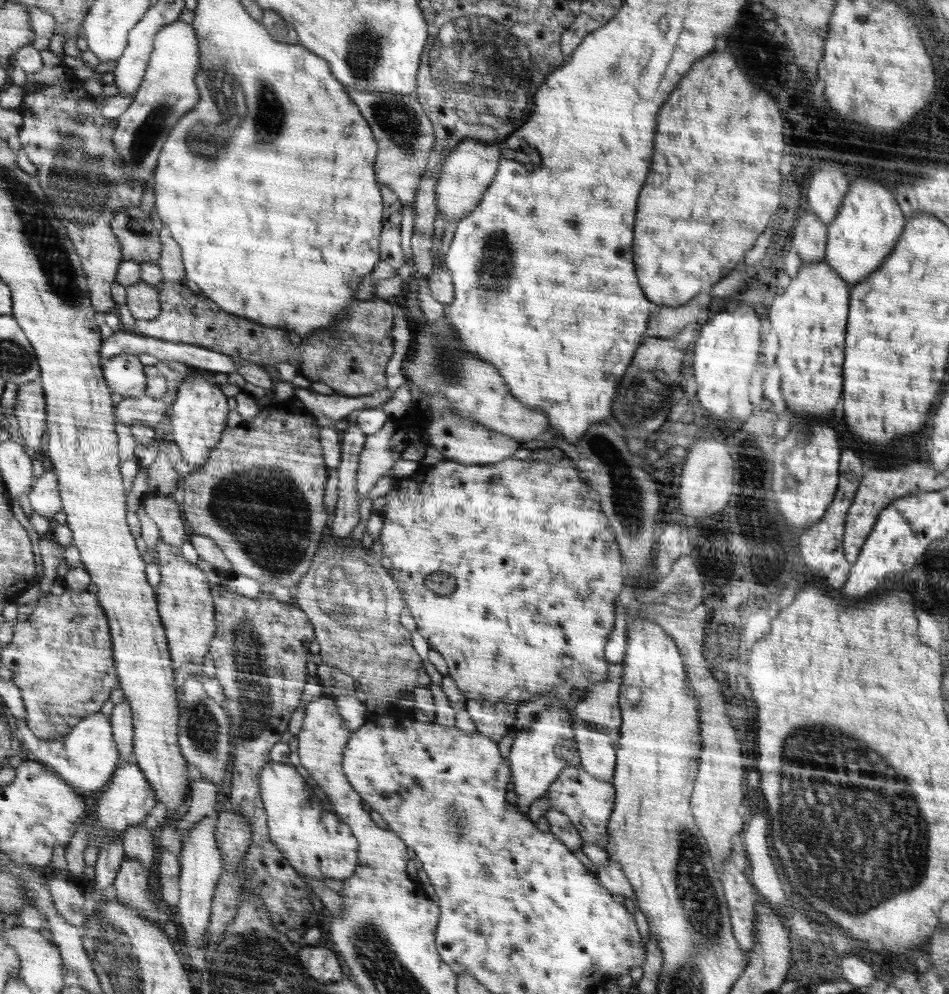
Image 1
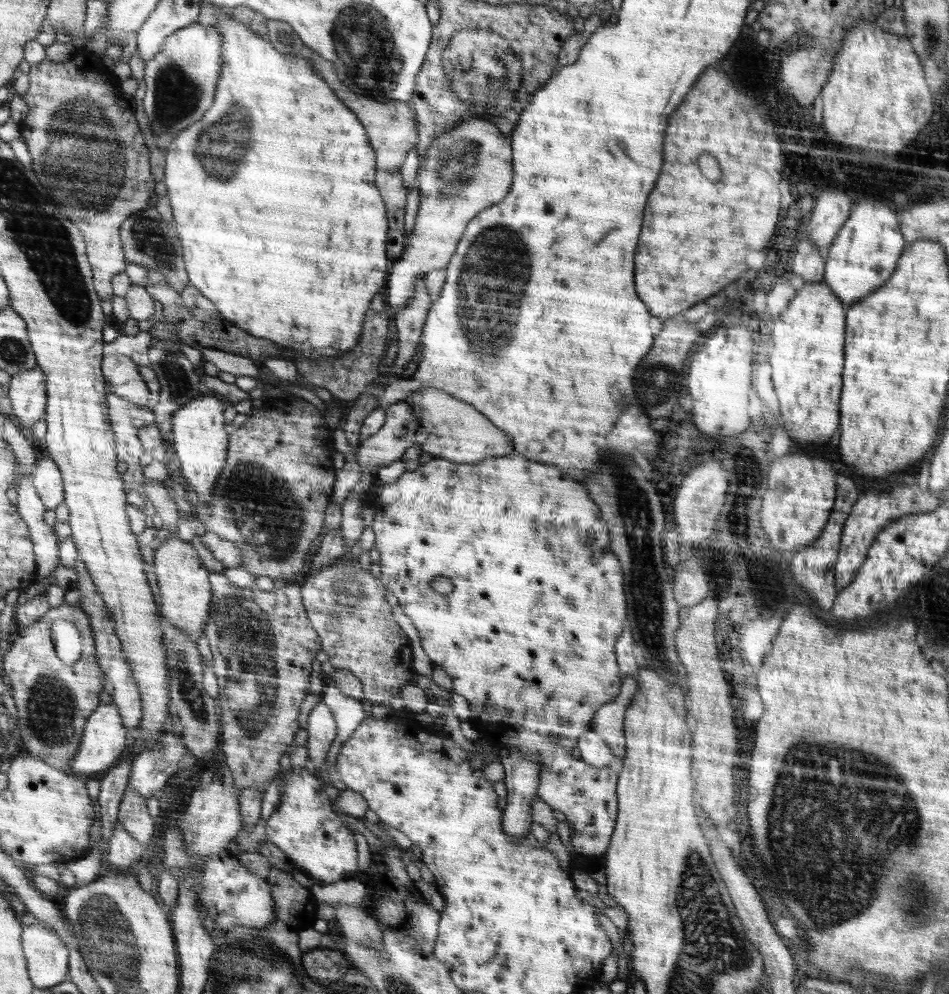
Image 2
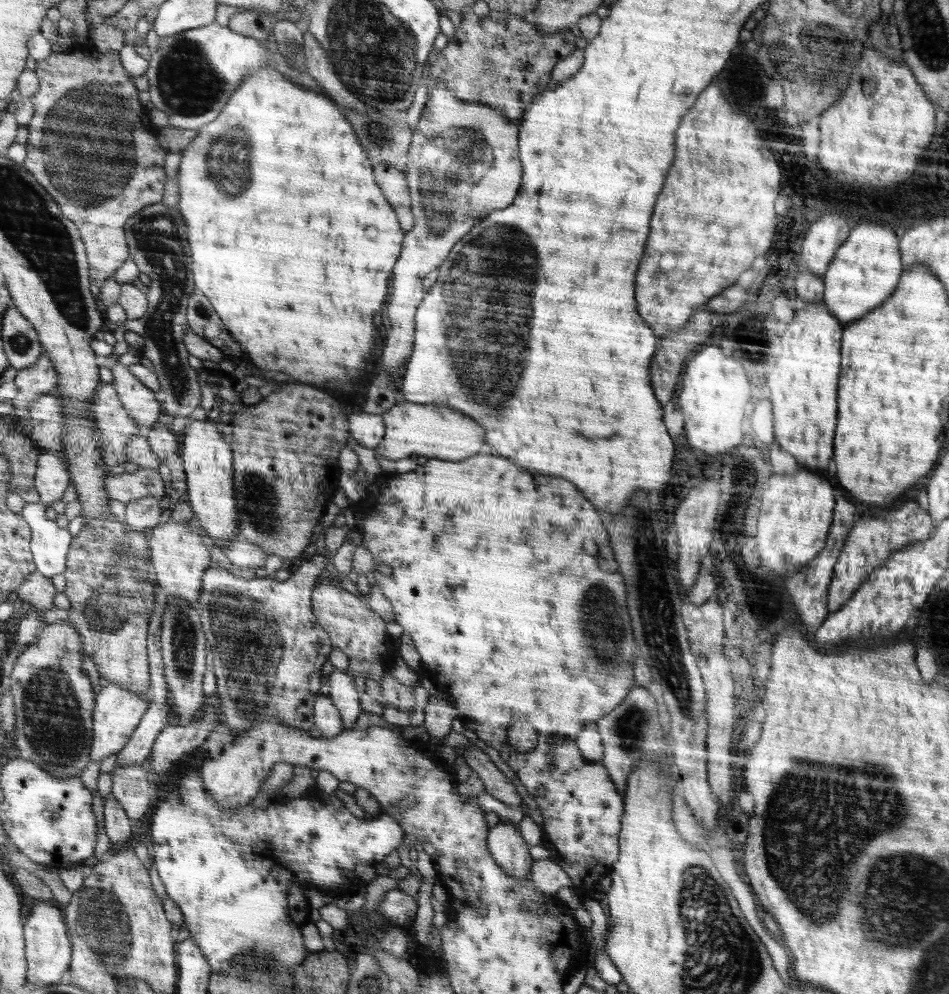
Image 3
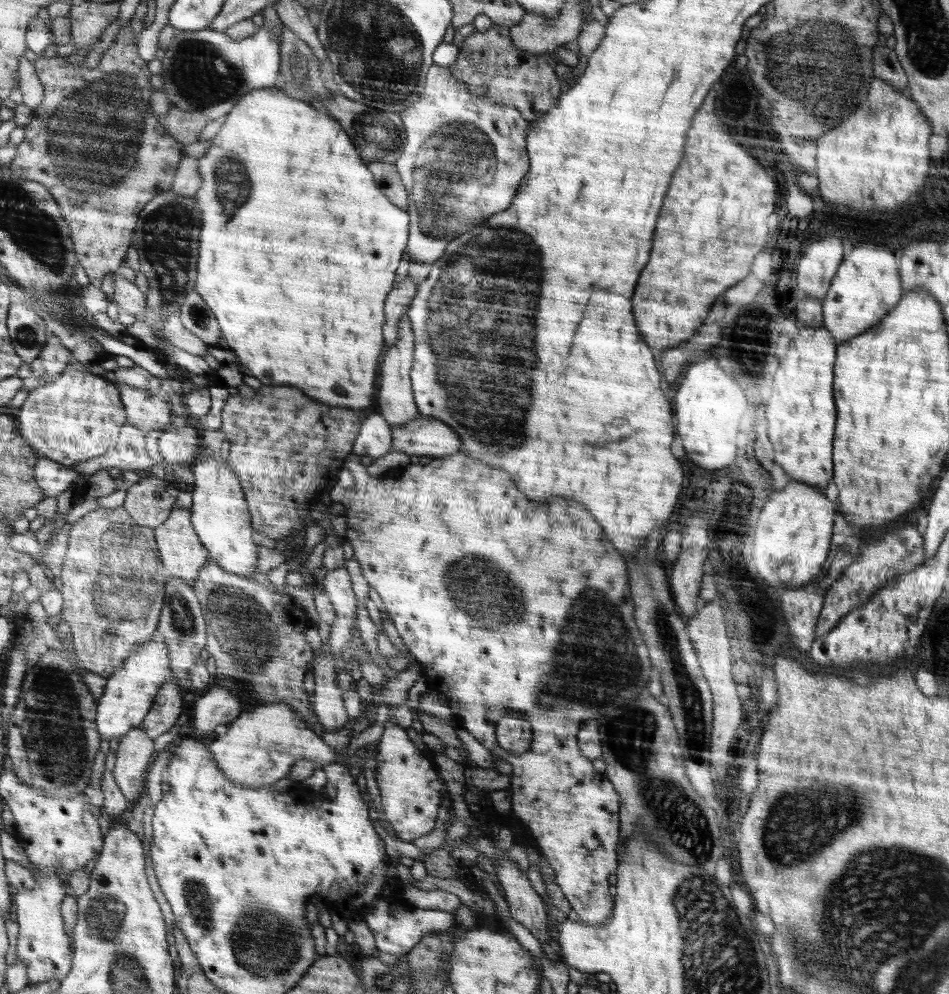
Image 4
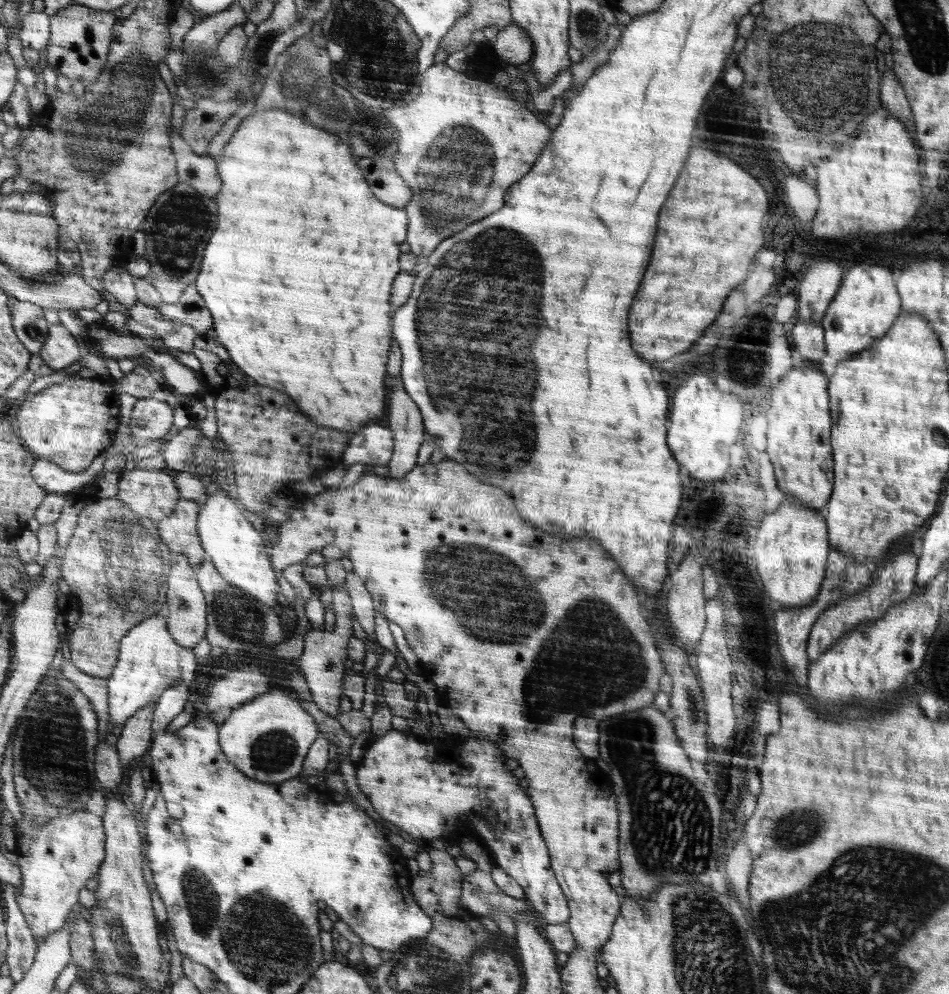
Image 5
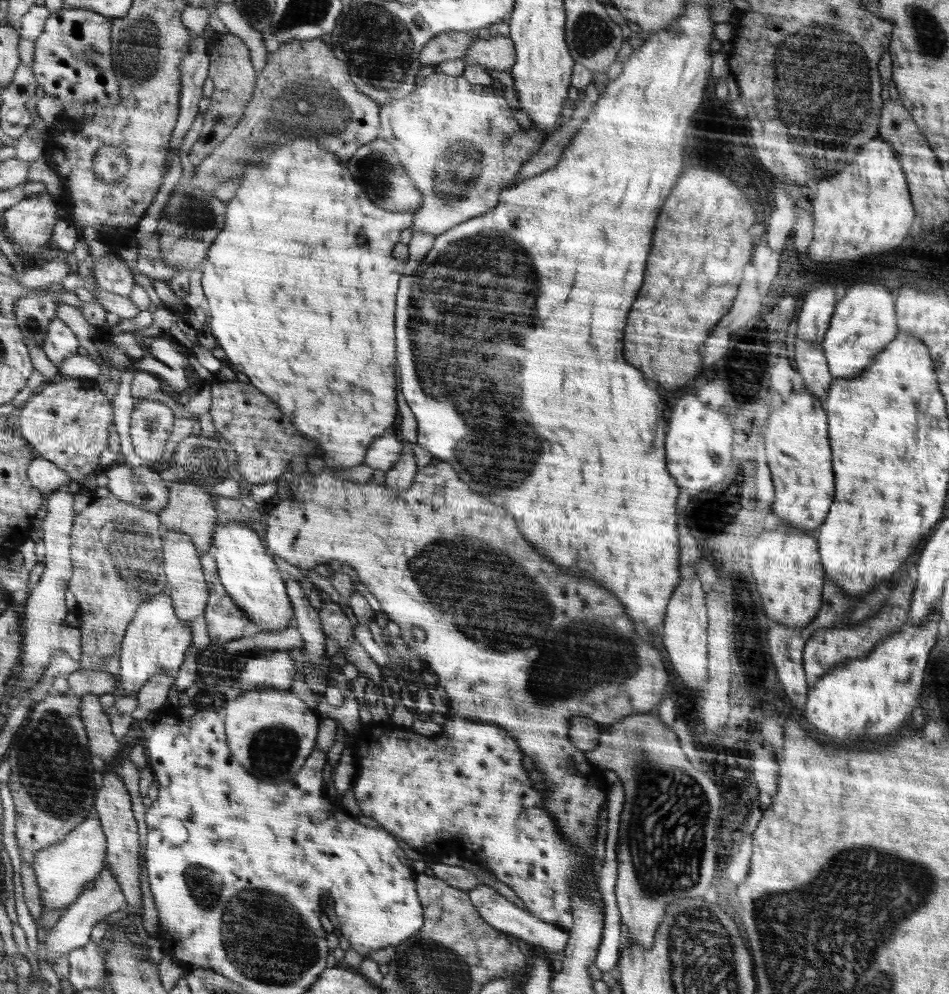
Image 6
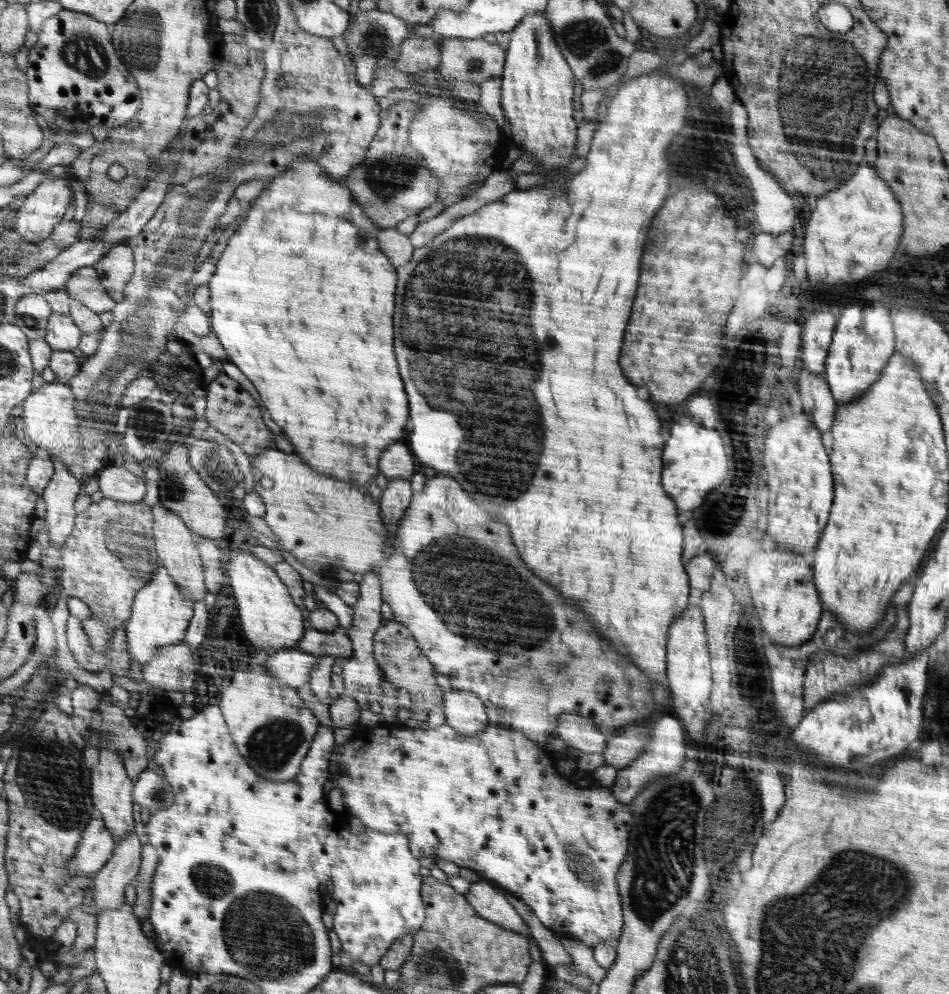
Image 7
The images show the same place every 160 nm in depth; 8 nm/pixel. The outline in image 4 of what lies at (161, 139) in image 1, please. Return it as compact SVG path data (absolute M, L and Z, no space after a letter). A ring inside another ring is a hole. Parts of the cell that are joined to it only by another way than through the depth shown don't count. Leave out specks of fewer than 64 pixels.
M266 27L259 28L254 34L242 40L232 40L225 31L183 30L178 31L165 49L161 76L164 78L164 94L169 98L172 107L184 112L203 112L211 122L227 116L234 105L248 92L258 88L273 87L278 83L281 36L274 34Z

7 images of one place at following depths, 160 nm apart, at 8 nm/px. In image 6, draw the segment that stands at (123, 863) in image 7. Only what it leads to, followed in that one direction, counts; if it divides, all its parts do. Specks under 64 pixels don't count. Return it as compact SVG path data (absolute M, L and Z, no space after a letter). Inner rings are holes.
M104 869L100 878L96 879L94 886L84 891L78 900L69 905L56 926L48 930L44 939L48 964L52 966L54 958L64 956L64 954L71 953L73 950L86 945L90 941L90 931L93 926L102 920L109 921L112 918L112 912L124 908L127 908L127 899L119 882L110 869Z

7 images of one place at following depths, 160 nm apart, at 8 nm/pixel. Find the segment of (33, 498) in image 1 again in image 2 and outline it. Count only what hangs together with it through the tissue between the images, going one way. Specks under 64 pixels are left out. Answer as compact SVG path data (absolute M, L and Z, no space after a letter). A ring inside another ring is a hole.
M51 457L38 459L35 464L31 481L46 510L54 511L64 503L64 487L61 470Z

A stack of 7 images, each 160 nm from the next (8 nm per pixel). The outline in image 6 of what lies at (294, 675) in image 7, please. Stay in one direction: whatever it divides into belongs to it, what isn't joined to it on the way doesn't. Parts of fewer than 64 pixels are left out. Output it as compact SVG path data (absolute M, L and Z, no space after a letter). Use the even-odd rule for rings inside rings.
M268 651L252 658L240 672L240 690L290 689L296 665L289 651Z

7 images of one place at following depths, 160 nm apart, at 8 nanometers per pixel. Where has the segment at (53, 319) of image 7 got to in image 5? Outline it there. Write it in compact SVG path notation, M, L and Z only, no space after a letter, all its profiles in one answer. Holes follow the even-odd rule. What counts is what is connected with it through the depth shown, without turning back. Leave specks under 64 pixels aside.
M59 323L50 326L50 336L39 354L46 365L57 372L80 360L83 351L70 331Z

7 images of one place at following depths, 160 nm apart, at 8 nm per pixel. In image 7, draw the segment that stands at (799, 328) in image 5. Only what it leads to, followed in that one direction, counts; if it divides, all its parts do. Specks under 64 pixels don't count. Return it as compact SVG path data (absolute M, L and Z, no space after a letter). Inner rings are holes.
M802 367L798 386L803 413L814 419L819 430L830 431L837 404L830 392L824 374L810 374Z

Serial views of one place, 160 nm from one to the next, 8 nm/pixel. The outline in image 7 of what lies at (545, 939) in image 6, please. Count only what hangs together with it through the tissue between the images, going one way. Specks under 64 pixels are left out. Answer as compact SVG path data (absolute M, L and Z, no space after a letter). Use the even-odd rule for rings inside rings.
M486 881L472 883L468 892L463 895L475 910L491 923L517 933L523 933L528 927L516 909L506 900L504 893Z

